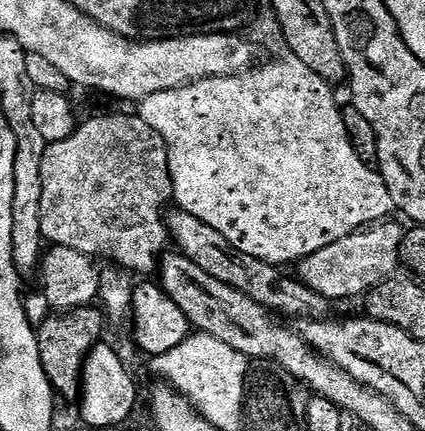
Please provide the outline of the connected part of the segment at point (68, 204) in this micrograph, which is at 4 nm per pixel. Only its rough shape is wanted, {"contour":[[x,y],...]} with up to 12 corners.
{"contour":[[96,115],[42,153],[49,244],[151,276],[168,146]]}

